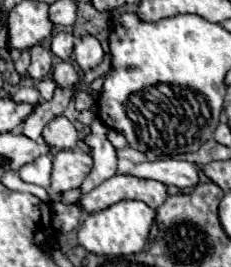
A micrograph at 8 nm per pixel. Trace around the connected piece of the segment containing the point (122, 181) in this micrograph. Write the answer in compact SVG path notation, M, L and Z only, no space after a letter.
M113 175L91 193L75 201L75 205L85 213L99 213L119 201L135 199L147 203L151 209L157 209L167 199L167 187L163 183L153 183L137 179L131 175Z

